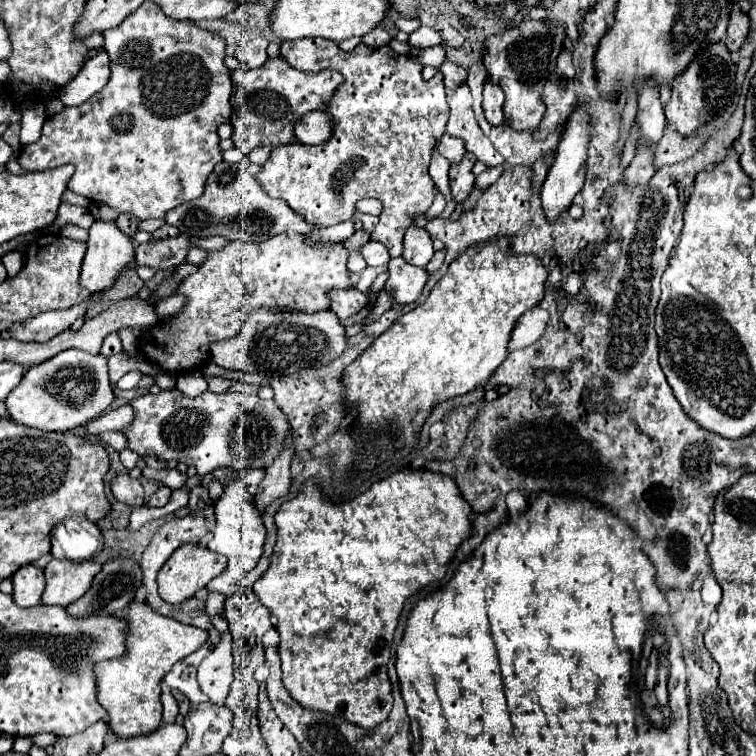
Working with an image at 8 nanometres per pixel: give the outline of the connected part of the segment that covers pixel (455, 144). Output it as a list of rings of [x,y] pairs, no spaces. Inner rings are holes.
[[[443,134],[439,140],[437,140],[437,152],[443,154],[449,162],[459,162],[465,154],[465,142],[461,142],[461,138],[453,138],[451,134]]]

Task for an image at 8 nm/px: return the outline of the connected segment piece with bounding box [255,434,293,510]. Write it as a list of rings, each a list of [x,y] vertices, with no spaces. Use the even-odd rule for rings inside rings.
[[[289,434],[289,438],[285,438],[285,450],[281,450],[281,454],[265,470],[267,474],[255,490],[255,506],[259,510],[265,510],[275,498],[287,494],[291,484],[291,472],[289,472],[291,458],[293,458],[293,436]]]

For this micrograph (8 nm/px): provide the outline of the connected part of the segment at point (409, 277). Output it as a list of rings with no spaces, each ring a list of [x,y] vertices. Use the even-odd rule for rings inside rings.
[[[401,256],[393,258],[389,262],[387,272],[389,272],[389,278],[387,278],[383,290],[391,292],[393,302],[397,306],[405,306],[405,304],[415,302],[427,282],[427,278],[429,278],[425,268],[409,266]]]

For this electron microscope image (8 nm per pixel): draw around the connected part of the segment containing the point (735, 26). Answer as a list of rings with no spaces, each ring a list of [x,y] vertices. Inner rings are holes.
[[[733,10],[729,16],[729,26],[727,26],[727,36],[725,44],[729,52],[737,52],[749,32],[749,16],[743,14],[741,10]]]

